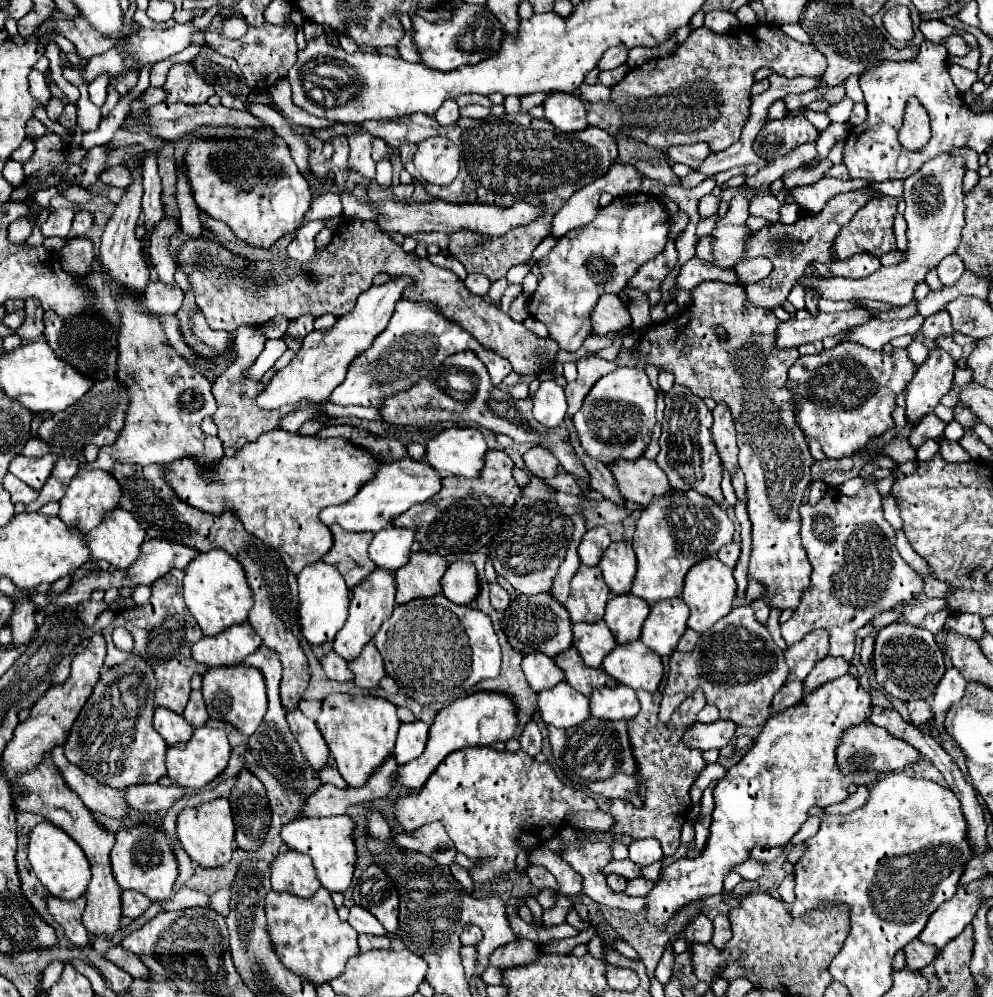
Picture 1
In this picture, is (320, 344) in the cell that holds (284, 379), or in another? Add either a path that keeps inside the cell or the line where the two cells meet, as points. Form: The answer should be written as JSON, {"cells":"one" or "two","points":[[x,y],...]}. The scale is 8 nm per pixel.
{"cells":"one","points":[[291,379]]}

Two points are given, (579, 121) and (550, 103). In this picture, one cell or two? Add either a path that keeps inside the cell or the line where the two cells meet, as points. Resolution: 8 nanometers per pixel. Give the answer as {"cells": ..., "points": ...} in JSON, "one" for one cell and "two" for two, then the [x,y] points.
{"cells":"one","points":[[576,124]]}

